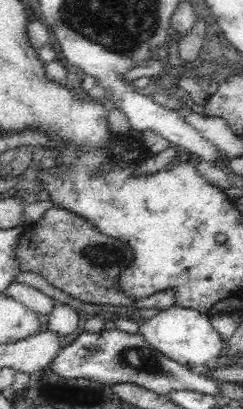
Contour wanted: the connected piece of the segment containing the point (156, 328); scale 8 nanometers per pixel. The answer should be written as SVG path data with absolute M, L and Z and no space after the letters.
M173 304L167 309L159 310L155 316L143 320L136 333L143 336L157 352L192 369L215 362L226 343L221 340L219 333L211 325L211 320L203 313Z

